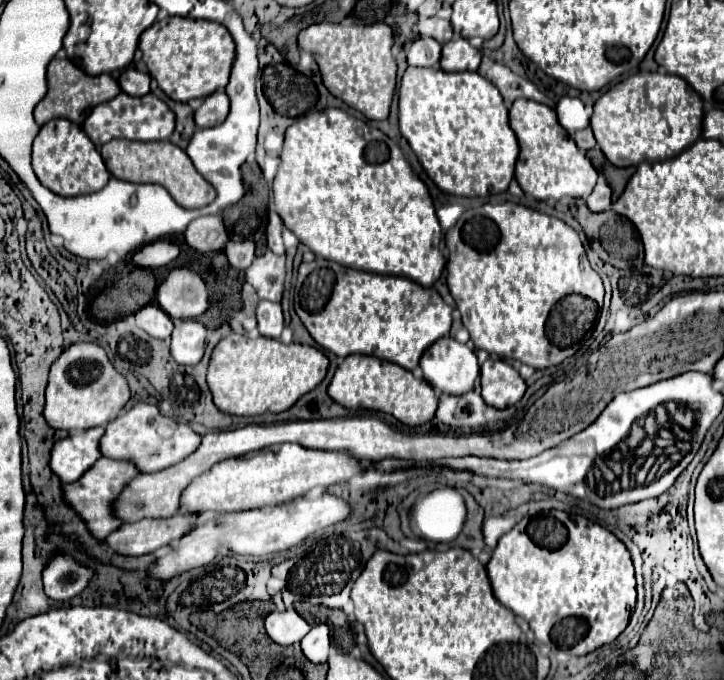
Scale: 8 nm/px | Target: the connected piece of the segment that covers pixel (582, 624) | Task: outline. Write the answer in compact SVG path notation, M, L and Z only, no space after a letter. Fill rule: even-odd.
M539 514L533 518L525 516L511 532L499 538L487 564L487 572L495 598L513 614L525 618L539 642L573 656L585 656L611 644L627 628L635 610L637 592L629 550L609 530L583 516L565 520L553 514Z

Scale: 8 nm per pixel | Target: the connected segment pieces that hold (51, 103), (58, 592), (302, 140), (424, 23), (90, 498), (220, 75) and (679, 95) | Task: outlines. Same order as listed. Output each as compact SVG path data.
M69 58L51 60L51 64L47 68L47 86L49 86L49 90L47 90L45 98L35 108L35 122L39 126L47 124L53 118L67 118L75 124L83 124L85 114L89 114L93 110L93 106L107 102L121 92L121 88L117 86L117 80L113 76L109 76L109 74L89 76L79 66L75 66Z
M57 552L43 568L45 594L57 602L71 600L81 594L95 576L97 572L75 560L73 554Z
M327 108L327 110L310 110L307 114L299 116L295 119L295 124L287 128L285 132L285 146L281 152L281 166L279 172L275 176L273 182L273 192L275 192L275 204L277 204L277 212L281 216L281 220L287 224L287 228L293 230L293 234L311 248L313 254L323 256L327 260L335 260L343 266L353 266L355 270L365 270L365 272L377 272L377 274L393 274L393 276L405 276L421 286L433 286L437 282L437 278L441 276L447 260L439 250L441 244L441 226L439 220L435 216L435 208L433 208L433 200L429 196L427 186L415 176L415 172L411 170L409 162L403 158L403 152L399 150L399 146L395 146L381 130L369 128L363 120L349 116L347 112L339 110L339 108Z
M421 18L417 22L417 32L421 36L429 36L429 38L435 38L437 42L441 44L447 44L453 36L453 30L451 30L451 22L449 20L443 20L443 18Z
M99 458L77 482L63 486L65 500L81 514L81 518L87 522L91 534L95 538L107 538L113 530L121 526L121 518L113 514L113 502L119 498L121 490L139 474L139 470L131 462L111 460L111 458Z
M169 16L155 22L141 34L139 48L143 62L151 78L157 80L159 88L177 102L191 98L205 98L219 88L223 90L229 82L231 64L235 62L235 40L225 26L207 20L191 20L181 16Z
M643 72L611 86L597 102L591 116L591 130L607 160L619 168L641 162L663 162L701 138L703 100L679 76Z

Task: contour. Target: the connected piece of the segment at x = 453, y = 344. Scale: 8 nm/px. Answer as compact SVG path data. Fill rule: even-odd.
M451 336L437 340L429 350L425 350L419 366L425 374L425 380L437 392L453 396L473 390L475 380L479 378L475 352Z

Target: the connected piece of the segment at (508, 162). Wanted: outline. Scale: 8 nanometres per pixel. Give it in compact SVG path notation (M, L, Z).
M407 68L403 80L401 80L401 90L399 90L399 128L401 134L407 138L409 146L413 148L413 152L417 154L421 166L425 168L425 172L429 174L429 178L437 184L437 188L441 188L443 192L455 194L455 196L487 196L487 194L499 194L505 192L509 182L513 180L515 174L515 162L519 156L519 142L515 132L509 126L509 110L503 104L501 92L485 78L481 78L477 72L445 72L441 68Z

